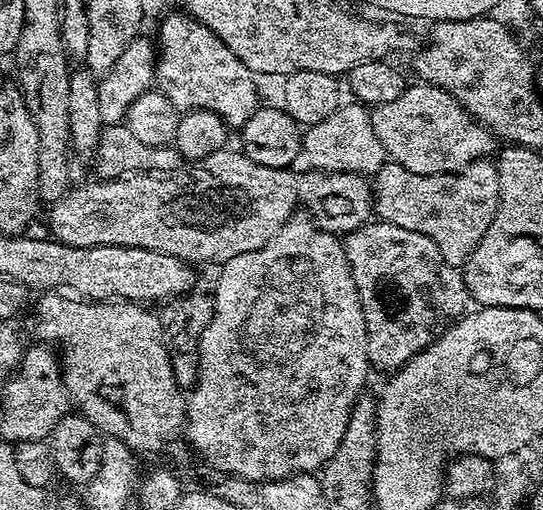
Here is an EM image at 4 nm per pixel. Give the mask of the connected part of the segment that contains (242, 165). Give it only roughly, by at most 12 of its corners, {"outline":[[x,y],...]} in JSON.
{"outline":[[226,147],[171,173],[74,184],[49,229],[220,267],[306,205],[368,225],[360,173],[263,167]]}

